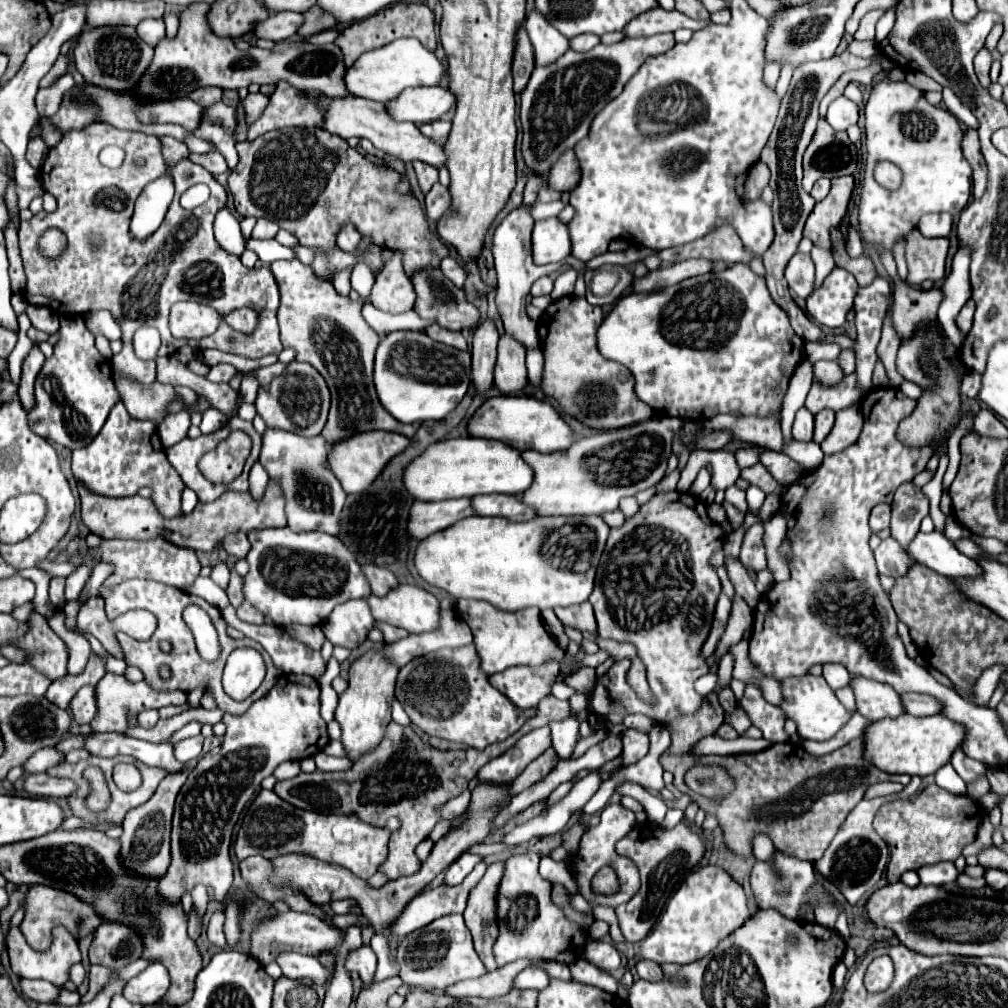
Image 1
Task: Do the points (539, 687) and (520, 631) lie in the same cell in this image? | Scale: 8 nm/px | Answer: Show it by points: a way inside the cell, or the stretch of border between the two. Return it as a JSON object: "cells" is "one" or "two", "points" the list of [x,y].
{"cells":"two","points":[[488,676],[508,670],[513,666],[537,667],[548,665],[552,661],[560,663]]}

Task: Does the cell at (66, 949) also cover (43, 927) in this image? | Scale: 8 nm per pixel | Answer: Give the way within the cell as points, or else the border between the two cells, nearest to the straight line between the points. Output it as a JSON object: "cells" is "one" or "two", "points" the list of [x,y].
{"cells":"two","points":[[20,927],[27,944],[37,952],[49,950],[53,943],[54,929],[58,927],[66,928],[70,937],[73,937],[74,941],[78,941]]}

